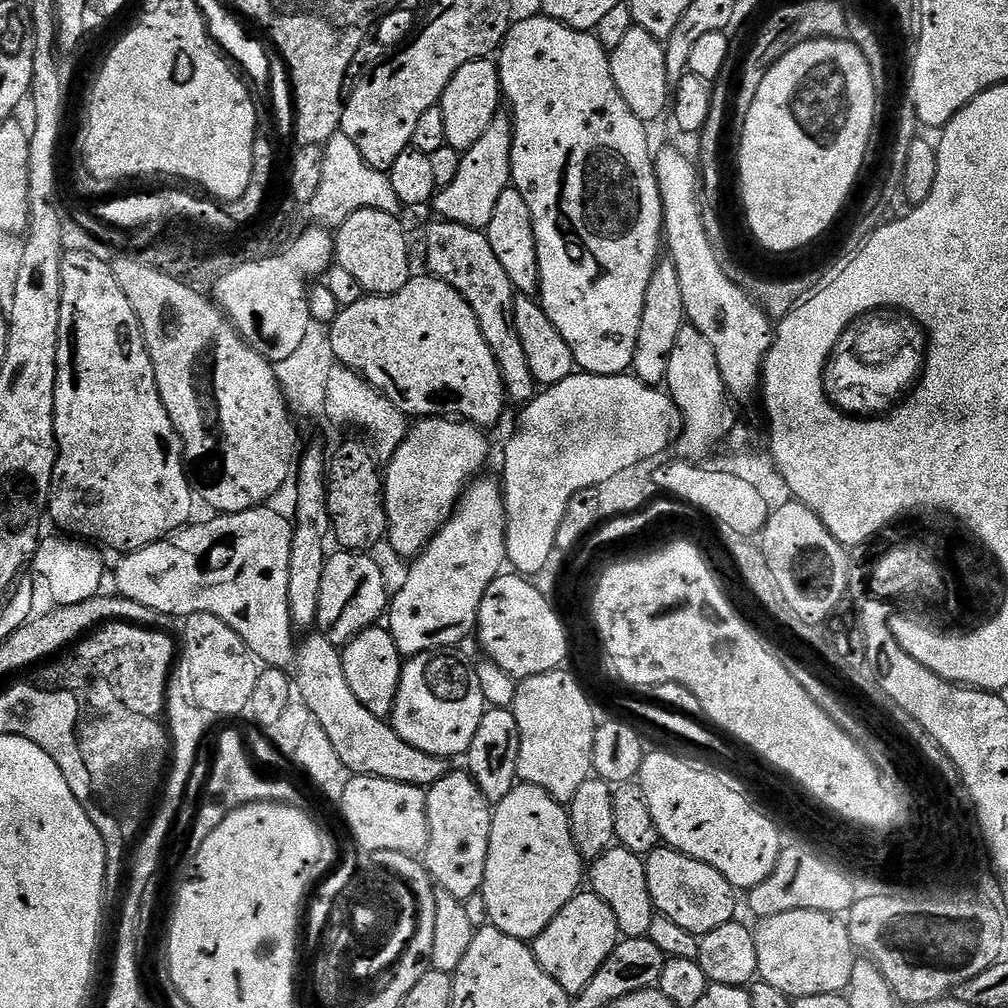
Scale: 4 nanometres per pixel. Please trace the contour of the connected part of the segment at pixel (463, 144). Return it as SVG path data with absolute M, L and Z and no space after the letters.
M492 58L466 62L462 70L450 78L446 90L442 94L438 107L442 110L444 121L446 121L446 145L442 150L434 150L430 156L430 162L434 169L434 182L437 189L450 186L454 178L458 178L458 166L460 157L468 151L478 138L494 122L497 112L502 108L502 93L500 90L500 69L497 61Z

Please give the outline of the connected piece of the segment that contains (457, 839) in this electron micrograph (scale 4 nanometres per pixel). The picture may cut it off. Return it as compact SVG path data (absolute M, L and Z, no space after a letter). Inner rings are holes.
M464 770L455 772L427 789L430 842L422 859L439 891L449 892L454 898L465 901L477 895L484 886L493 809L482 790L478 790L473 776Z

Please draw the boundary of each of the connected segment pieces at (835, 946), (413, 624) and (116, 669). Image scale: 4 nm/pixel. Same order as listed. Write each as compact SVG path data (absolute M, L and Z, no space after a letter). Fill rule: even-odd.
M790 910L786 914L766 916L755 925L758 946L758 976L761 981L782 994L799 998L814 994L840 994L851 982L851 970L858 959L848 933L847 923L839 915L818 910Z
M477 478L464 490L452 517L440 528L433 540L419 556L411 561L412 569L400 589L395 589L386 613L386 627L398 646L401 657L421 656L424 652L451 649L468 635L475 633L480 619L480 603L497 576L505 571L508 558L506 534L508 515L504 505L504 489L501 481Z
M111 621L93 631L100 636L100 670L120 683L125 699L136 709L151 715L165 710L167 688L176 662L174 642L167 631L141 628L140 625Z

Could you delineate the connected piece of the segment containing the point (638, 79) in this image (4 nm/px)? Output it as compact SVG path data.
M633 26L626 33L626 38L618 48L610 52L608 61L614 74L614 86L618 86L618 94L622 94L622 102L634 110L639 120L651 122L670 108L670 85L666 74L665 45L654 38L645 28Z

